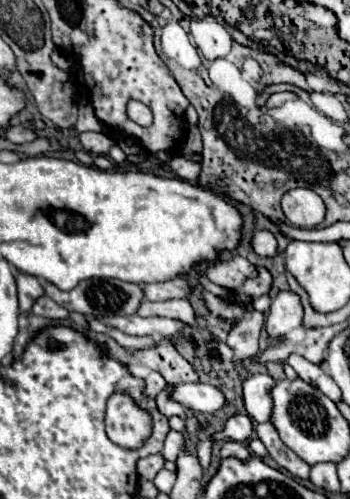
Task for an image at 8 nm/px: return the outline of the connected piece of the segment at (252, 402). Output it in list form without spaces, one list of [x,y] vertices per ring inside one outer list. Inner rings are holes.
[[[266,373],[252,375],[244,381],[244,405],[252,419],[268,419],[268,409],[272,409],[270,389],[274,383]]]

